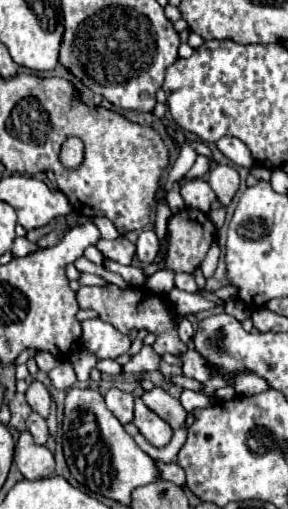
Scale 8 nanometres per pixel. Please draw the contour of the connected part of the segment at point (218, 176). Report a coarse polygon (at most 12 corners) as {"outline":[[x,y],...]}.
{"outline":[[215,165],[209,185],[223,205],[239,189],[239,173],[229,165]]}

